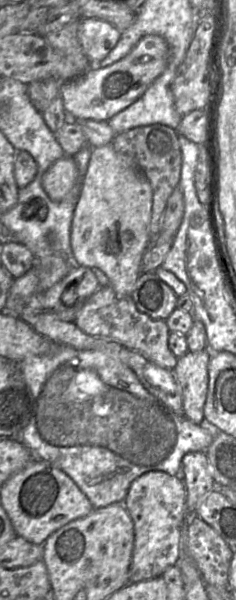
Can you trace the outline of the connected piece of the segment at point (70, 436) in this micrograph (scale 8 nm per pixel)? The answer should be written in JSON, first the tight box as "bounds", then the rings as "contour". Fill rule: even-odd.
{"bounds":[16,346,220,509],"contour":[[[57,346],[53,354],[27,357],[20,363],[22,377],[33,396],[33,415],[16,439],[21,441],[36,458],[42,459],[64,471],[87,496],[94,509],[104,508],[113,503],[123,503],[132,482],[151,471],[162,471],[173,476],[180,476],[182,459],[189,452],[206,451],[215,435],[220,431],[214,425],[204,421],[197,425],[184,415],[178,415],[146,390],[136,374],[117,356],[97,350],[78,350],[70,346]]]}

